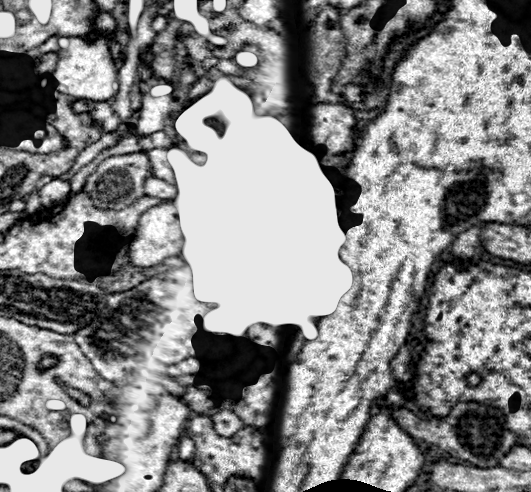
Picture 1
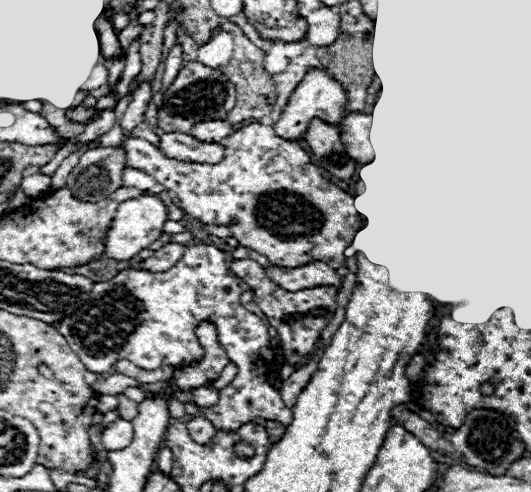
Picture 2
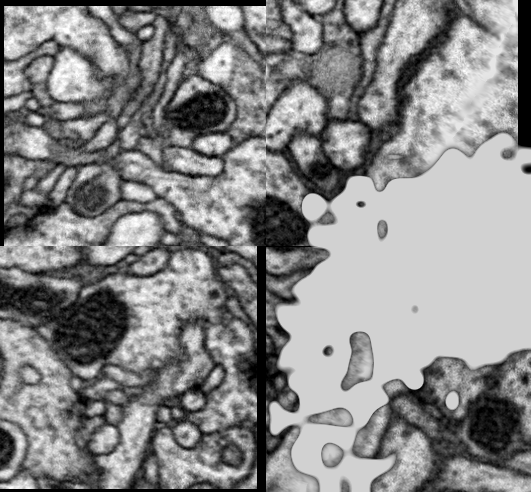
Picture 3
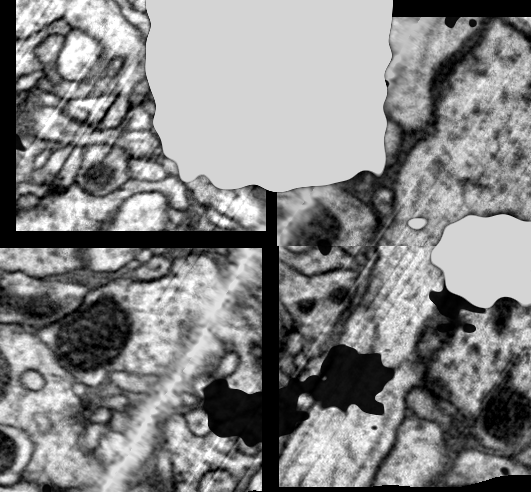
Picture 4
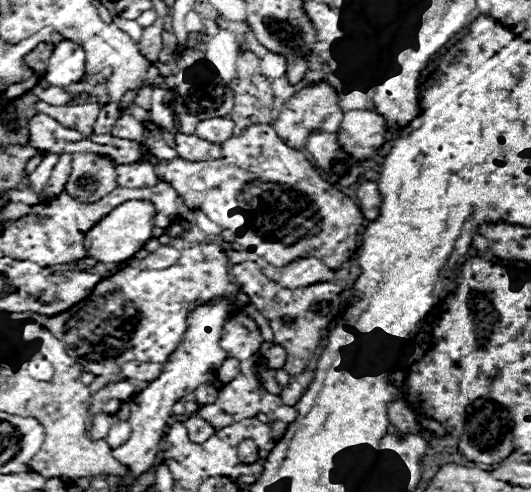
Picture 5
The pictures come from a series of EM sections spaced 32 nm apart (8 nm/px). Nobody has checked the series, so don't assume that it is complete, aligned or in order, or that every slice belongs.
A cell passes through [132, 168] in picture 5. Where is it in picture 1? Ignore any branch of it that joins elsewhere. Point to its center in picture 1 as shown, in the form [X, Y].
[155, 187]

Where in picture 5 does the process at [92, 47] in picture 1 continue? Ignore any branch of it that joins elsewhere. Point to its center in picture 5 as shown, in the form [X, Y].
[67, 67]

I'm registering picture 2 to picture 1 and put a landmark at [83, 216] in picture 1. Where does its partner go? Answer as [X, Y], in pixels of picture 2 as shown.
[65, 207]

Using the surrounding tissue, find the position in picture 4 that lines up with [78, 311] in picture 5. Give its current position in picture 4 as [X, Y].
[69, 321]

